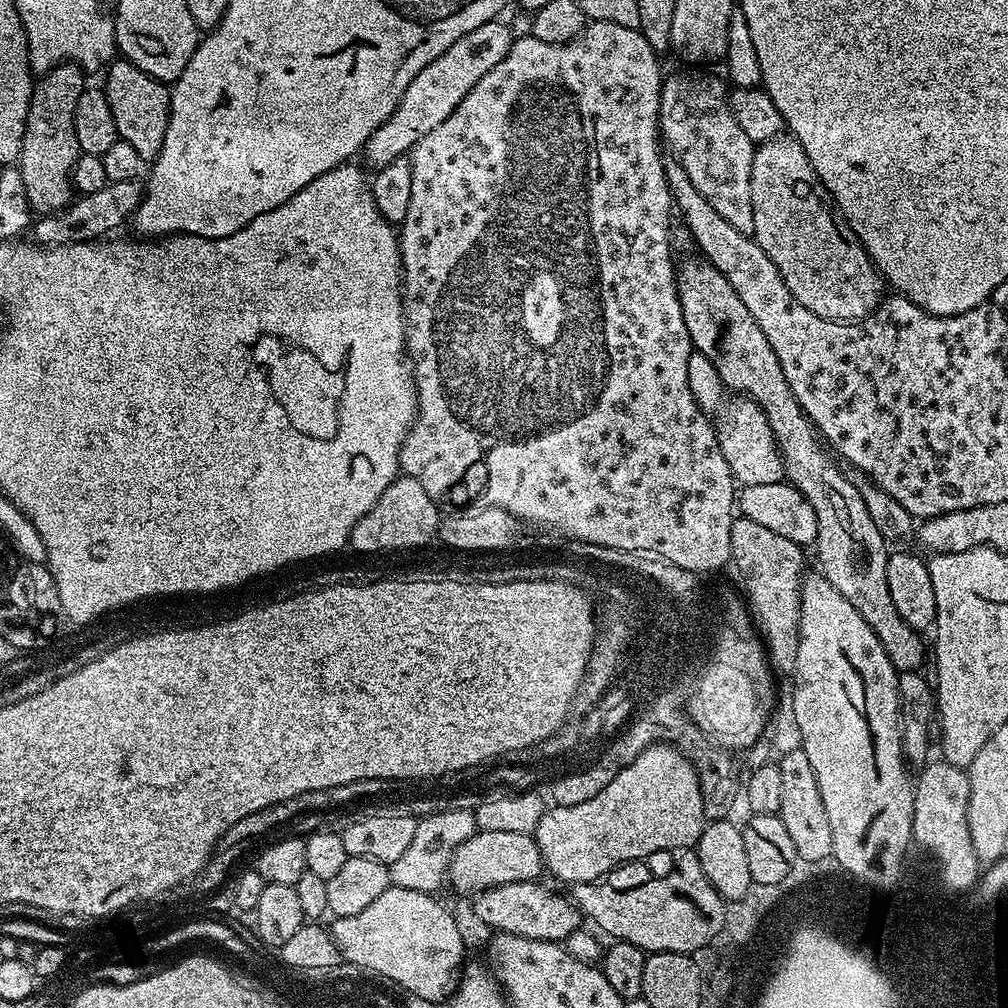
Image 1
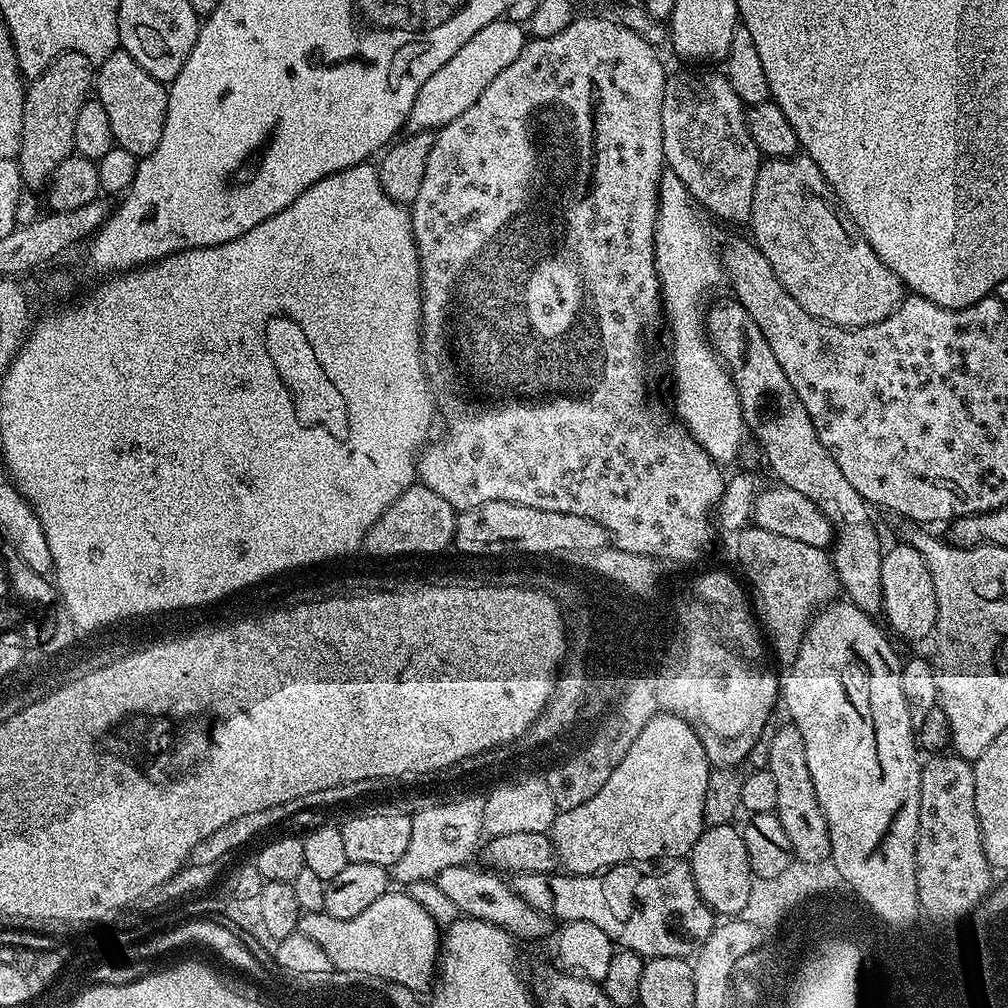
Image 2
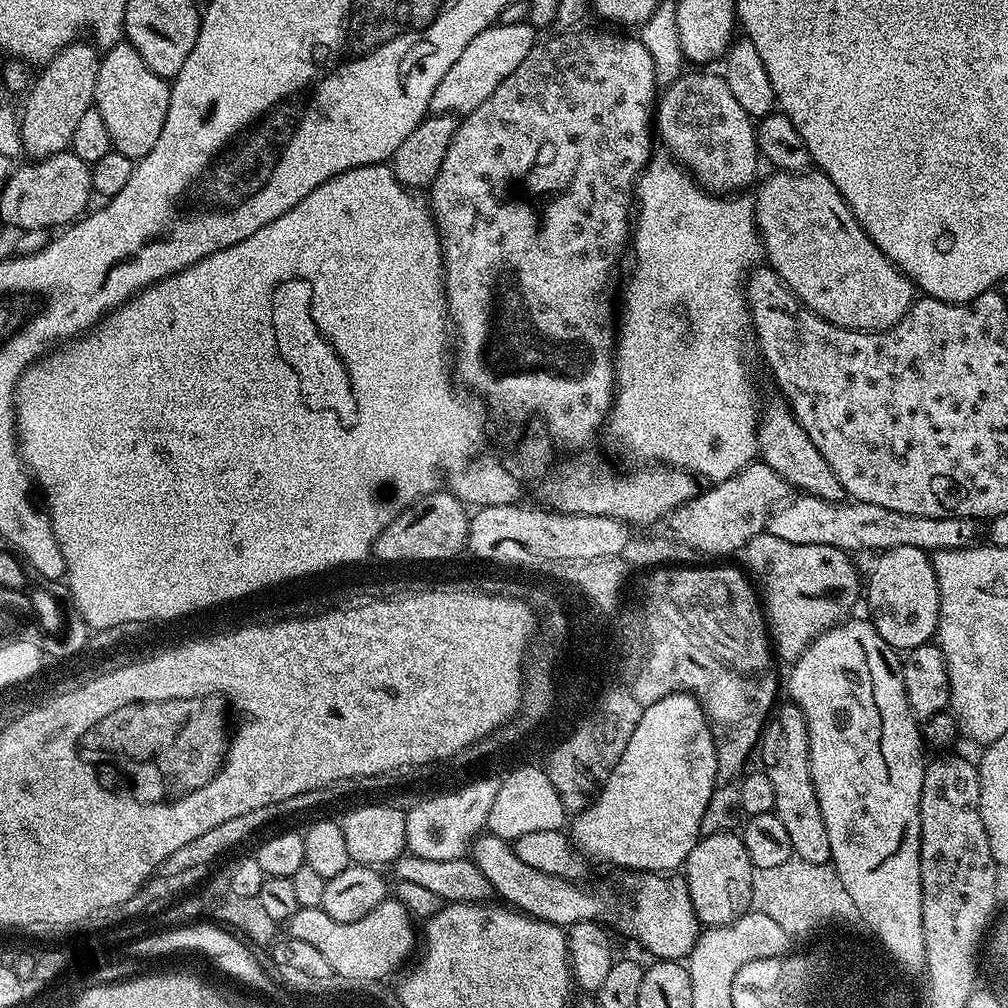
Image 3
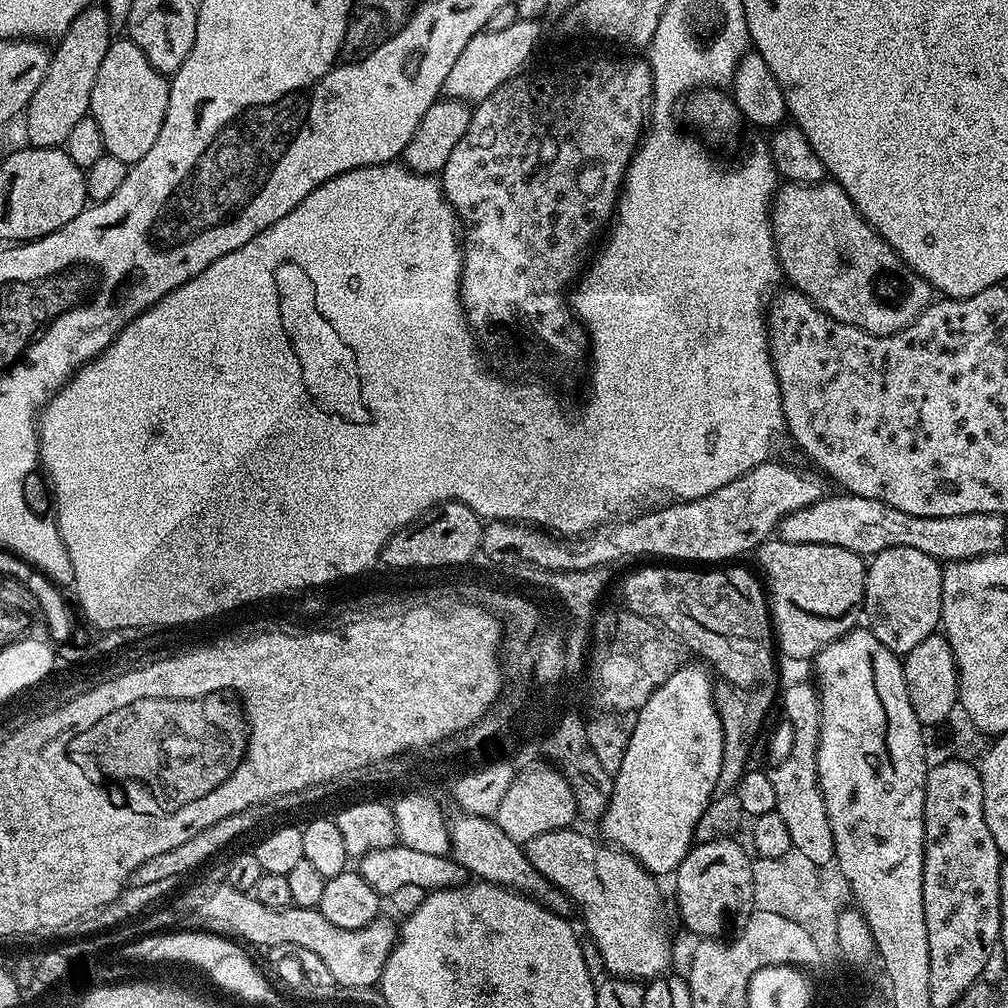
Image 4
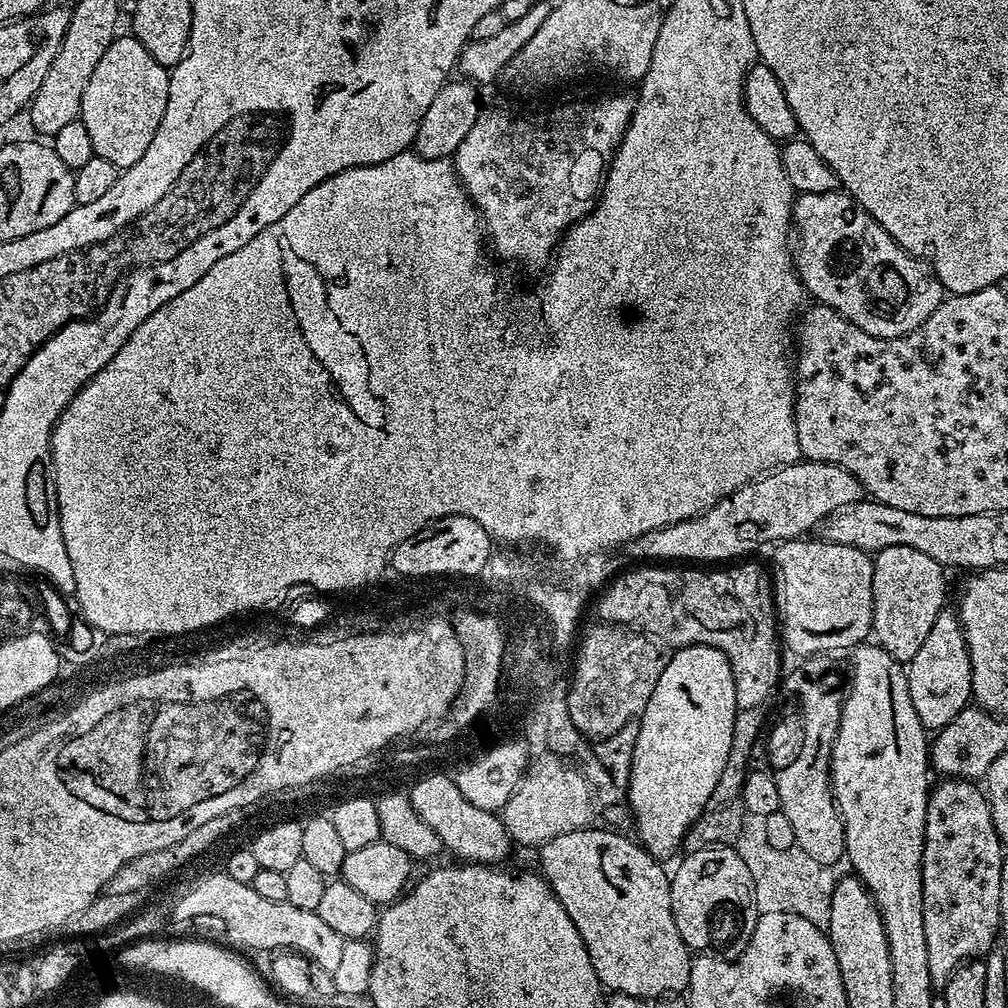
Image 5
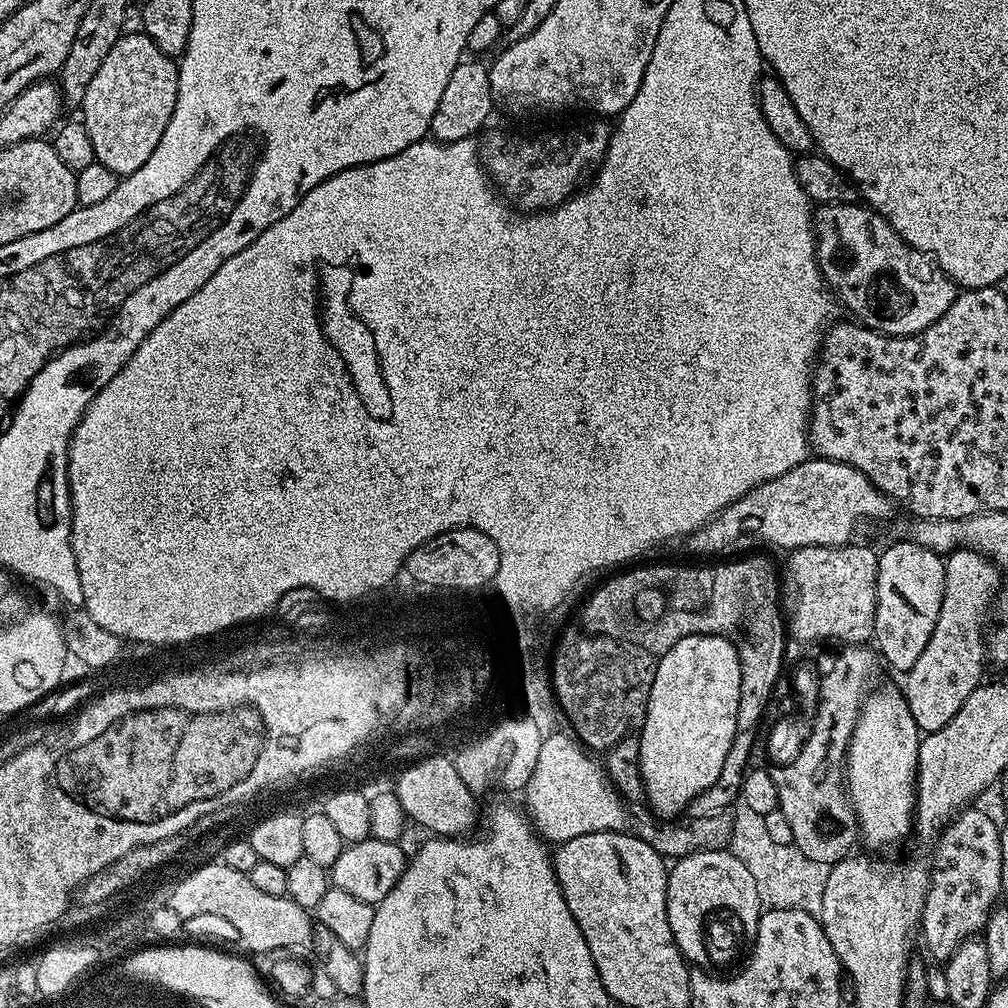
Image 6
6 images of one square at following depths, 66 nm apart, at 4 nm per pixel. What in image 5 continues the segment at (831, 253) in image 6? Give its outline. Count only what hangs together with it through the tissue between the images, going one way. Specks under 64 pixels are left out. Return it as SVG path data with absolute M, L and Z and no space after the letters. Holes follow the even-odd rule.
M843 190L826 194L799 193L792 205L792 226L794 267L804 283L805 293L815 303L830 306L830 310L854 322L854 326L866 334L887 340L910 334L910 330L922 326L922 322L926 322L944 300L944 287L928 265L902 250L902 246L878 226L873 216L866 214L863 206Z

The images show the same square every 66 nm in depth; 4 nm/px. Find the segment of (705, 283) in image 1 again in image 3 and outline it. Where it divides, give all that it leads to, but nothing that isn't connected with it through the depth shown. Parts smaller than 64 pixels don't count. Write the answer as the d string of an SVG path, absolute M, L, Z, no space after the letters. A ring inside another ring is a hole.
M775 398L768 405L761 407L756 421L756 446L758 456L763 463L770 466L783 480L801 493L817 496L823 500L834 500L837 502L845 499L846 493L842 482L838 482L838 474L830 470L830 462L822 458L818 446L810 442L806 430L798 418L792 413L792 407L787 400Z

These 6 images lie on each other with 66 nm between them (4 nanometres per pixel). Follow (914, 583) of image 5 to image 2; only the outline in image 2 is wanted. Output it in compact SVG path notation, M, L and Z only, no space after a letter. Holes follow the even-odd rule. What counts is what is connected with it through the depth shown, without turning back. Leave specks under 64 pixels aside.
M896 542L892 549L887 549L882 558L882 598L884 607L882 616L888 619L887 627L897 632L904 640L924 640L933 635L938 614L938 602L934 598L934 582L930 582L930 570L926 570L926 562L922 562L922 554L914 550L914 546Z

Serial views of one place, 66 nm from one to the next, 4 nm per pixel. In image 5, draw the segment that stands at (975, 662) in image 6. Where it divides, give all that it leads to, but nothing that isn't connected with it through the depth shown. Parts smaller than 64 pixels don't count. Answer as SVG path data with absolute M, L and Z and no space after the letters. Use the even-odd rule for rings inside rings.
M945 610L938 614L938 618L934 618L934 626L930 629L930 634L926 634L922 650L918 650L918 654L914 654L914 658L907 661L906 675L910 702L914 702L914 710L924 723L925 729L945 728L963 708L969 707L972 700L972 667L968 658L968 647L964 645L964 631L960 628L960 617L955 611Z

